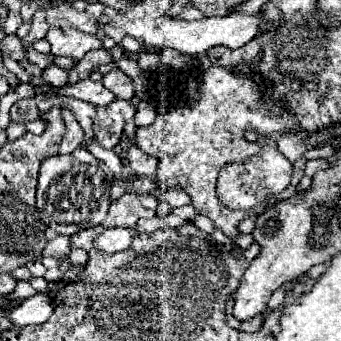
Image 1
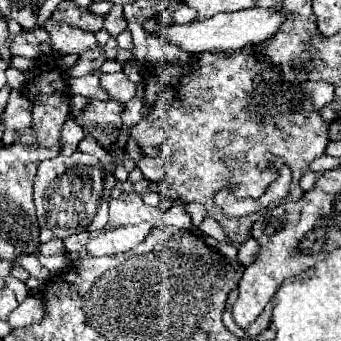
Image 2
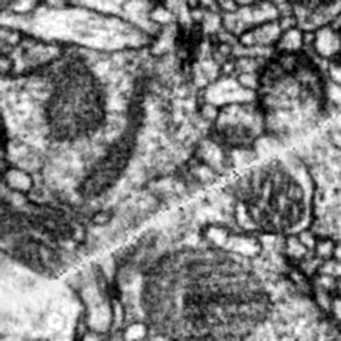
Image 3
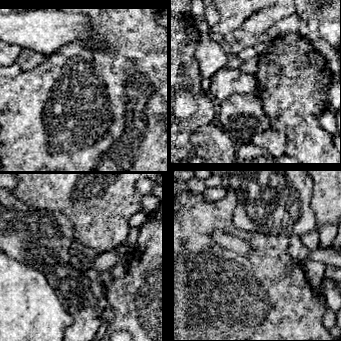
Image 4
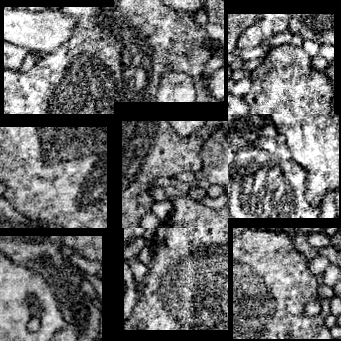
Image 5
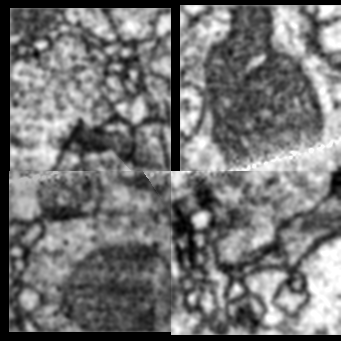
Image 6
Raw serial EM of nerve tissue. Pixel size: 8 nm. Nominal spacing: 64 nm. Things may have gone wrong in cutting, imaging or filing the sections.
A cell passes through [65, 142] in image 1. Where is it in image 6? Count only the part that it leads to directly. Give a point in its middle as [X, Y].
[68, 161]

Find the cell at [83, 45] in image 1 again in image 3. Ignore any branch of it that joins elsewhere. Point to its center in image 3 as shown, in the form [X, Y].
[263, 35]

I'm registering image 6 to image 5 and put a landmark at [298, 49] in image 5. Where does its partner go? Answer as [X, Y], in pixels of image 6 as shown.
[57, 47]

